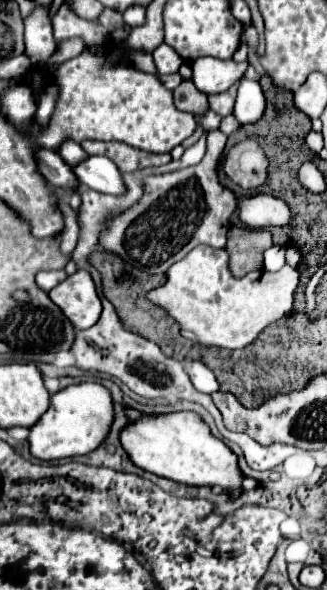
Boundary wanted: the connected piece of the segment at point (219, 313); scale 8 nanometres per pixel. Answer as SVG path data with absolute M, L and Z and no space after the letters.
M198 245L182 261L174 263L166 277L166 285L154 289L148 295L152 303L164 307L182 329L194 331L198 343L206 347L212 345L222 349L244 349L260 335L266 325L292 311L292 297L300 275L296 267L284 265L276 273L260 269L248 273L242 279L236 279L228 271L226 249Z

